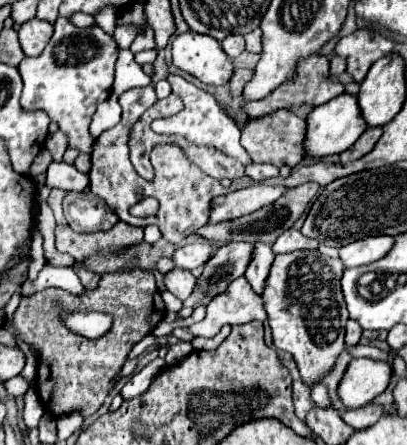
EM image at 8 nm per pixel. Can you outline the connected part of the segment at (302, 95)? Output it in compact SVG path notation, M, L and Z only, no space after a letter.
M312 55L308 59L302 59L296 63L296 75L290 77L288 81L284 81L278 89L274 89L268 97L260 99L260 101L252 101L248 105L244 105L242 109L250 115L250 117L258 117L258 115L266 115L268 111L274 111L278 107L290 107L290 105L300 105L300 103L312 103L312 105L320 105L330 101L332 97L338 97L344 93L344 85L342 83L334 83L328 77L328 59L324 55Z

